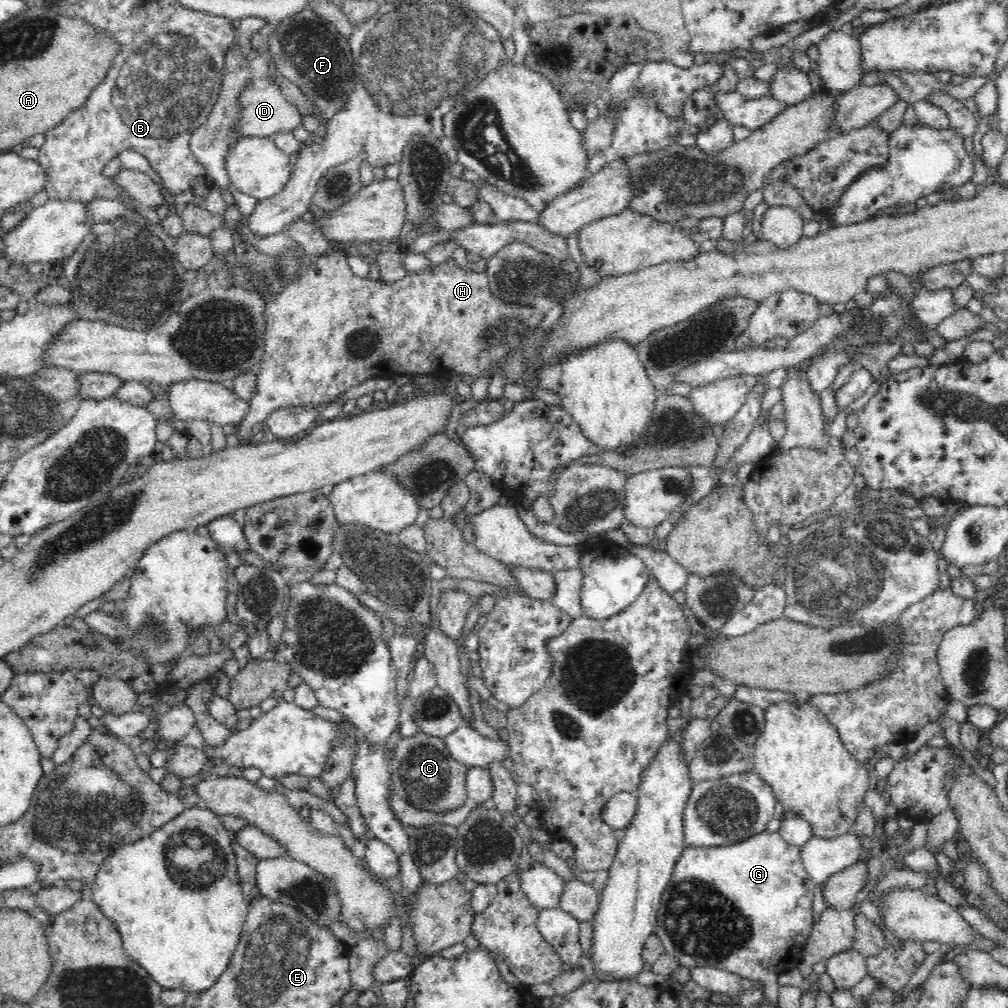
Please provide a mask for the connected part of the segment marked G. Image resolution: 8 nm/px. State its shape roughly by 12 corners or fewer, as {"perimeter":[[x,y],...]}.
{"perimeter":[[780,832],[688,847],[655,934],[681,967],[798,968],[817,882]]}

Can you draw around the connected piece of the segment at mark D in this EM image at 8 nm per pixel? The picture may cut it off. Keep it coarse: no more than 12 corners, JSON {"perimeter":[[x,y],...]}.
{"perimeter":[[274,76],[244,90],[244,137],[268,138],[304,123]]}

